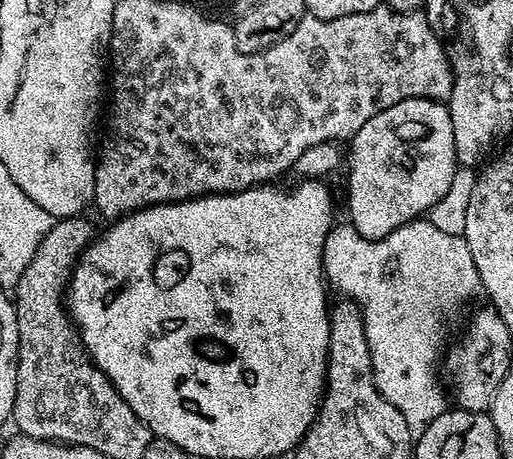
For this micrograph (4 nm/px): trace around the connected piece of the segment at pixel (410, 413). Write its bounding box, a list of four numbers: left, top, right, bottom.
[322,219,480,435]

